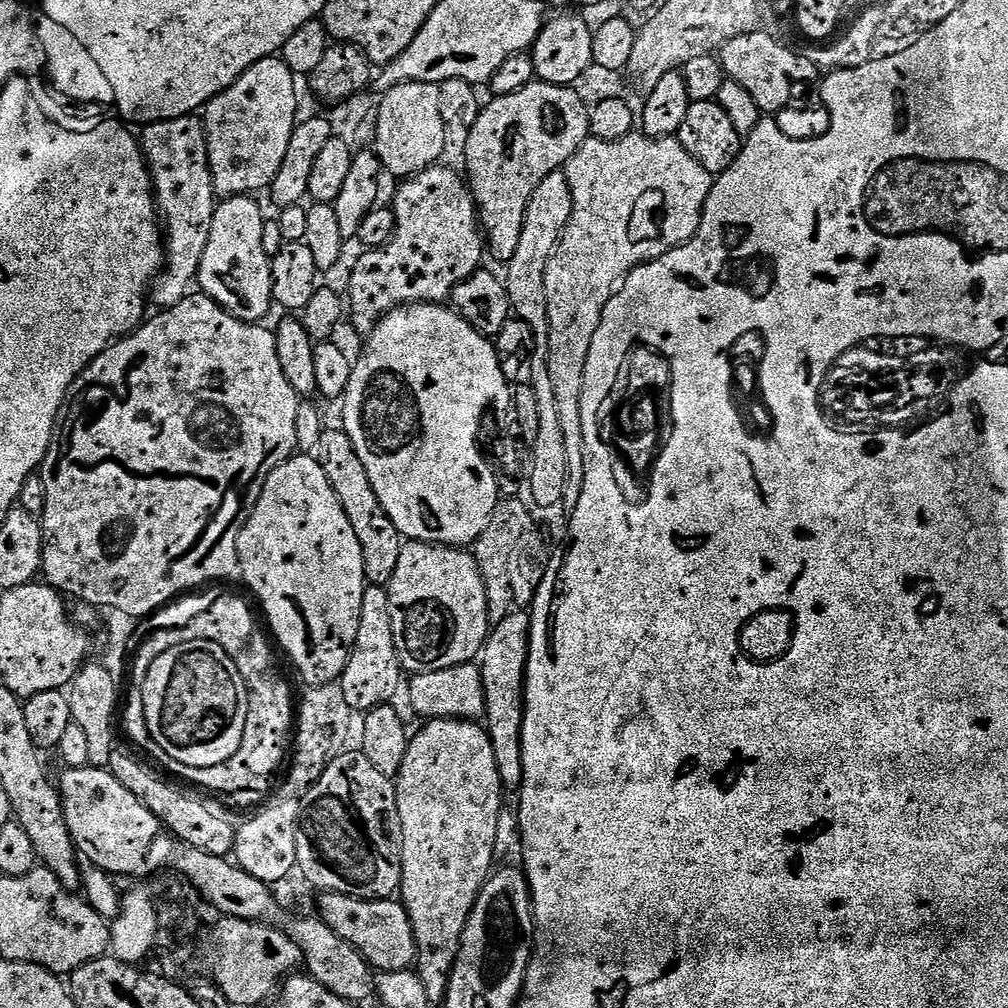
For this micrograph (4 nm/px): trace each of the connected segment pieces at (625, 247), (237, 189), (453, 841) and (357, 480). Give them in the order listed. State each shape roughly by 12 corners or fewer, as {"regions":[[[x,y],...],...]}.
{"regions":[[[589,138],[562,171],[548,369],[584,481],[594,330],[638,265],[695,238],[714,177],[679,139]],[[254,62],[204,105],[217,197],[271,189],[298,77]],[[428,720],[394,778],[399,899],[443,1005],[493,871],[487,727]],[[343,427],[318,452],[362,546],[365,581],[387,586],[402,537]]]}

